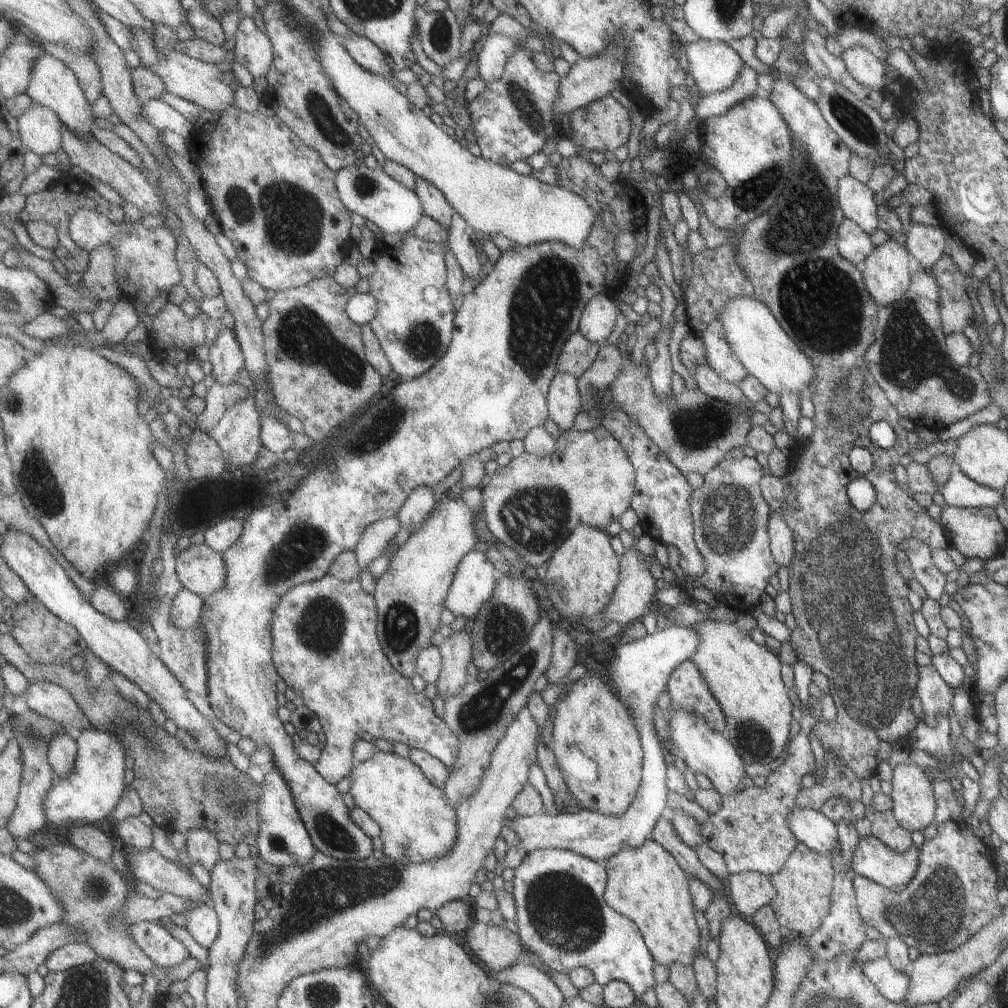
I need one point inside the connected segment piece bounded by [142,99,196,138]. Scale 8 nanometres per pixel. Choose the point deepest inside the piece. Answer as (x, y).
(157, 112)

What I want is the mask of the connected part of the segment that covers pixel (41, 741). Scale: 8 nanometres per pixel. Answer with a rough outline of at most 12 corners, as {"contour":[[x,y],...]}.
{"contour":[[31,709],[9,726],[25,770],[18,808],[6,829],[29,837],[48,822],[44,798],[57,776],[50,742],[64,724]]}

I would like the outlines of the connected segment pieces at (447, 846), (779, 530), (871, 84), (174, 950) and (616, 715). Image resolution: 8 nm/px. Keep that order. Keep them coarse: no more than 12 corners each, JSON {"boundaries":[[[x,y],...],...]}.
{"boundaries":[[[411,760],[355,762],[355,804],[385,855],[448,856],[458,811]],[[771,512],[767,530],[770,554],[780,567],[794,556],[794,536],[784,516]],[[850,46],[841,60],[853,80],[884,90],[887,67],[862,46]],[[158,921],[134,923],[132,938],[160,966],[193,956]],[[605,672],[556,704],[549,748],[570,794],[624,814],[643,749]]]}

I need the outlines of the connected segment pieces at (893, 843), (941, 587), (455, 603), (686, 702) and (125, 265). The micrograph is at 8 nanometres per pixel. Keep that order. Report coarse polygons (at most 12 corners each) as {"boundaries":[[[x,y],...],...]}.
{"boundaries":[[[890,811],[874,813],[871,836],[896,853],[912,846],[910,830]],[[902,540],[913,578],[938,601],[946,575],[934,565],[928,544]],[[486,552],[464,558],[447,609],[461,624],[490,598],[502,574]],[[691,659],[666,688],[673,704],[725,733],[724,712]],[[82,208],[72,238],[112,244],[126,298],[154,302],[182,283],[178,238]]]}

